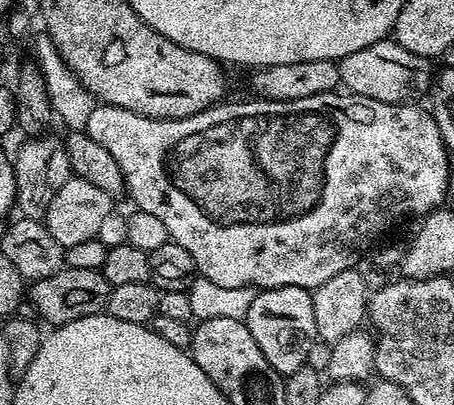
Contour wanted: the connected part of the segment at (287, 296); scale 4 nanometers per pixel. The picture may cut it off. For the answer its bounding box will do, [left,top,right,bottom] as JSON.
[245,285,317,377]

